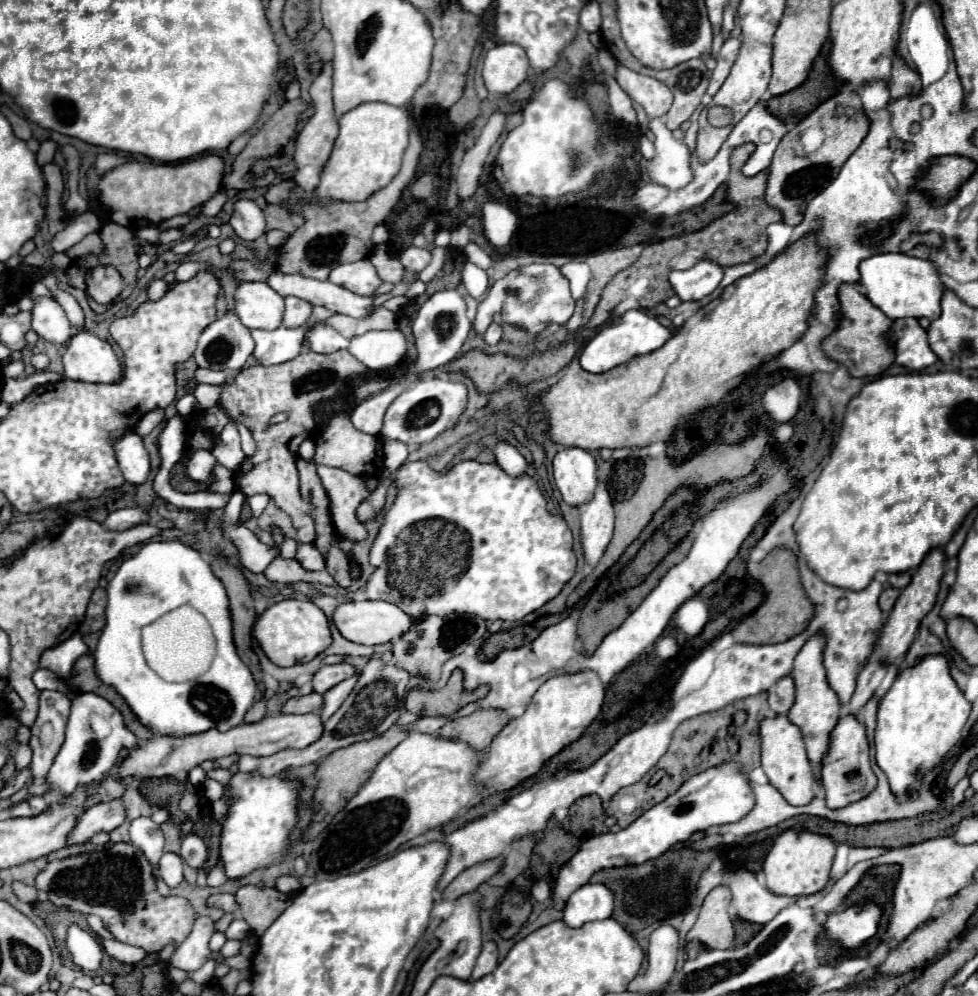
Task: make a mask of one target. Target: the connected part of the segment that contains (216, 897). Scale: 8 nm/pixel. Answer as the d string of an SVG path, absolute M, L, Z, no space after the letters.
M213 894L207 898L207 904L213 908L221 908L225 912L235 912L237 910L237 902L233 898L233 894Z

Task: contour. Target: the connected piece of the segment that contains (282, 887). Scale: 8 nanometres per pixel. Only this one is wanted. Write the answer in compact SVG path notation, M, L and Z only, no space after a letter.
M279 876L275 882L275 888L283 894L291 894L291 892L297 892L301 888L301 884L299 884L297 876Z

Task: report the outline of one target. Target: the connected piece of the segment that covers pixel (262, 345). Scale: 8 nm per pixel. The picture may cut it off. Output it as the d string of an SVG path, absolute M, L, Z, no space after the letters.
M279 326L275 330L251 330L251 336L255 340L253 356L257 362L261 366L273 366L301 354L305 328Z

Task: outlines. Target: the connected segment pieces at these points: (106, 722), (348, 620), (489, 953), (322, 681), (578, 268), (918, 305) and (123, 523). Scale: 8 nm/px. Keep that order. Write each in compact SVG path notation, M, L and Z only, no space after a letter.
M77 694L71 702L65 742L47 774L49 792L69 798L79 786L93 786L101 782L117 764L121 748L137 748L137 738L127 730L121 714L117 714L117 710L113 710L113 706L109 706L109 702L97 694Z
M363 600L363 602L345 602L341 604L335 614L333 622L339 632L357 644L387 644L393 638L405 634L411 628L411 616L407 616L399 606L383 600Z
M485 942L483 944L483 950L477 958L477 964L475 964L475 970L471 974L473 980L479 980L487 974L491 974L497 966L497 956L499 956L499 950L497 950L497 944L495 942Z
M341 662L341 664L325 664L313 676L313 690L323 694L323 692L327 692L329 688L333 688L335 684L343 682L345 678L349 678L353 674L355 674L355 668L351 664L347 664L347 662Z
M569 262L561 268L561 272L569 278L573 298L575 300L585 298L585 288L587 288L587 280L589 280L589 266L585 262Z
M875 254L859 264L859 288L865 290L865 296L873 306L877 306L887 318L897 320L905 316L929 318L935 320L941 314L941 294L945 286L939 280L939 272L933 270L933 262L913 258L907 254Z
M121 508L121 510L111 512L111 514L105 518L103 526L105 526L107 530L121 532L121 530L129 530L129 528L133 528L133 526L137 526L137 524L147 522L147 518L149 518L149 514L147 514L145 510L141 510L141 508Z

